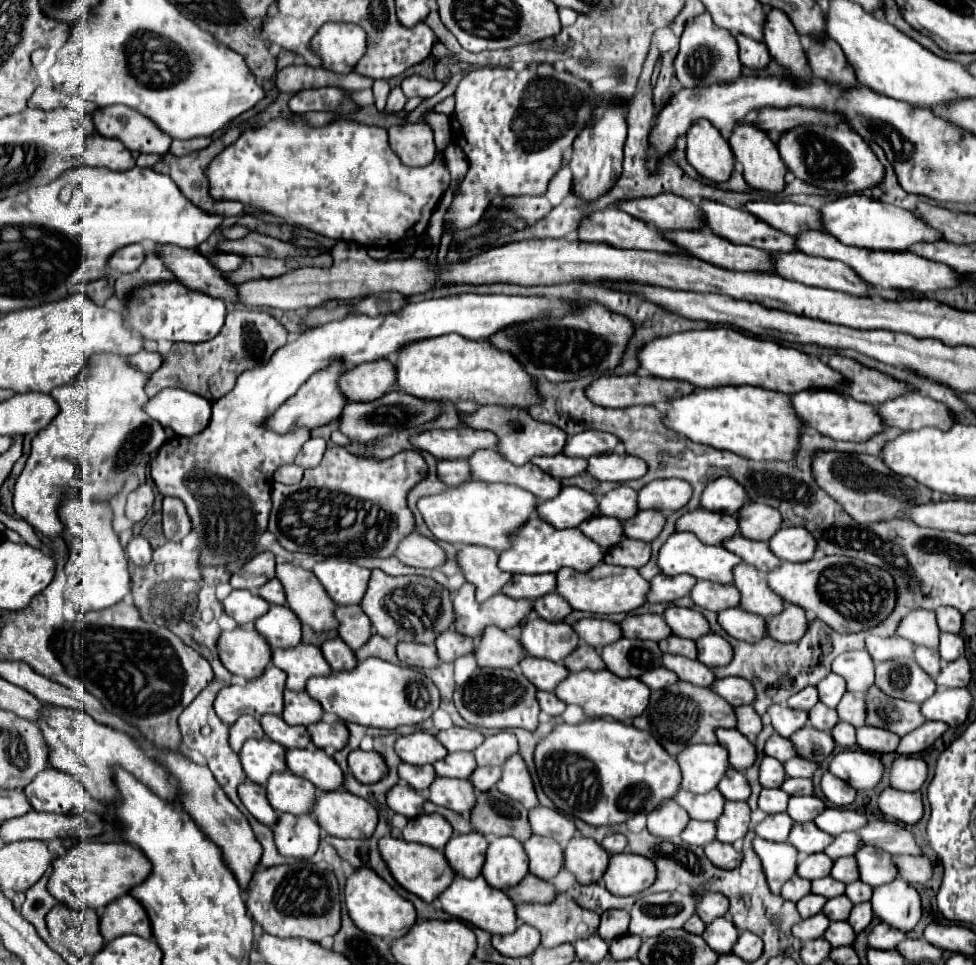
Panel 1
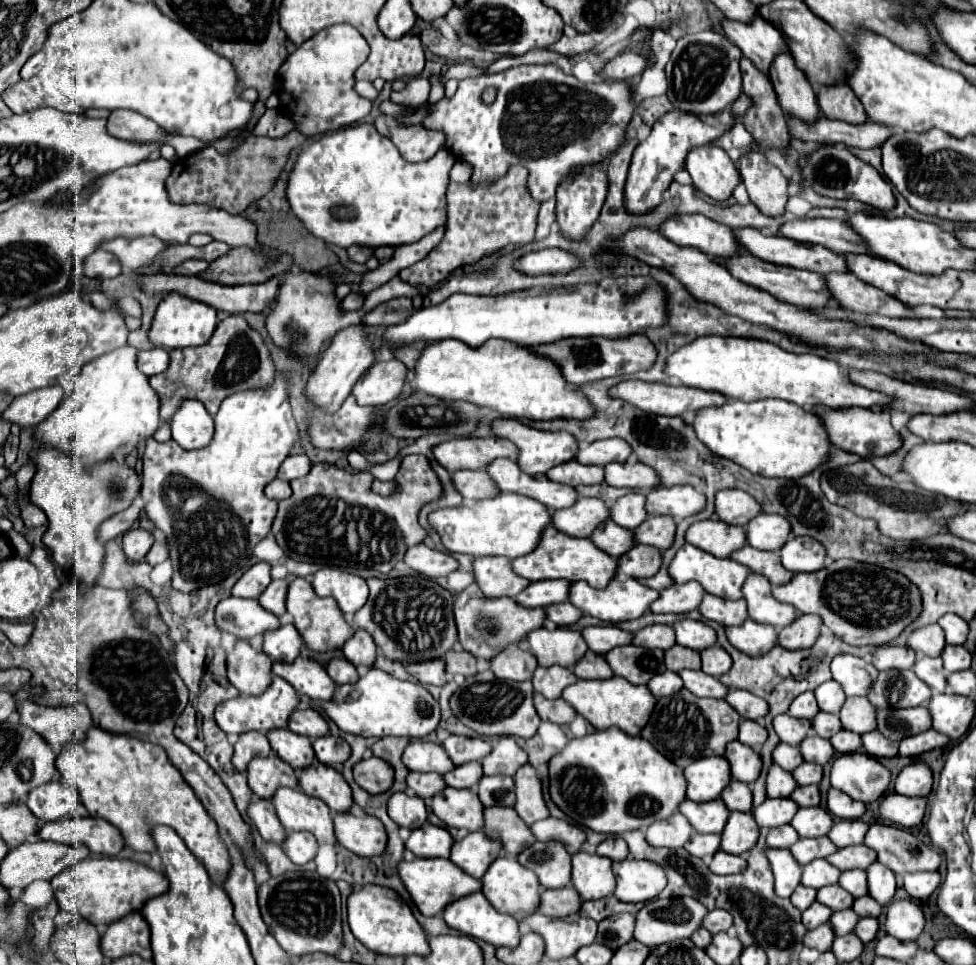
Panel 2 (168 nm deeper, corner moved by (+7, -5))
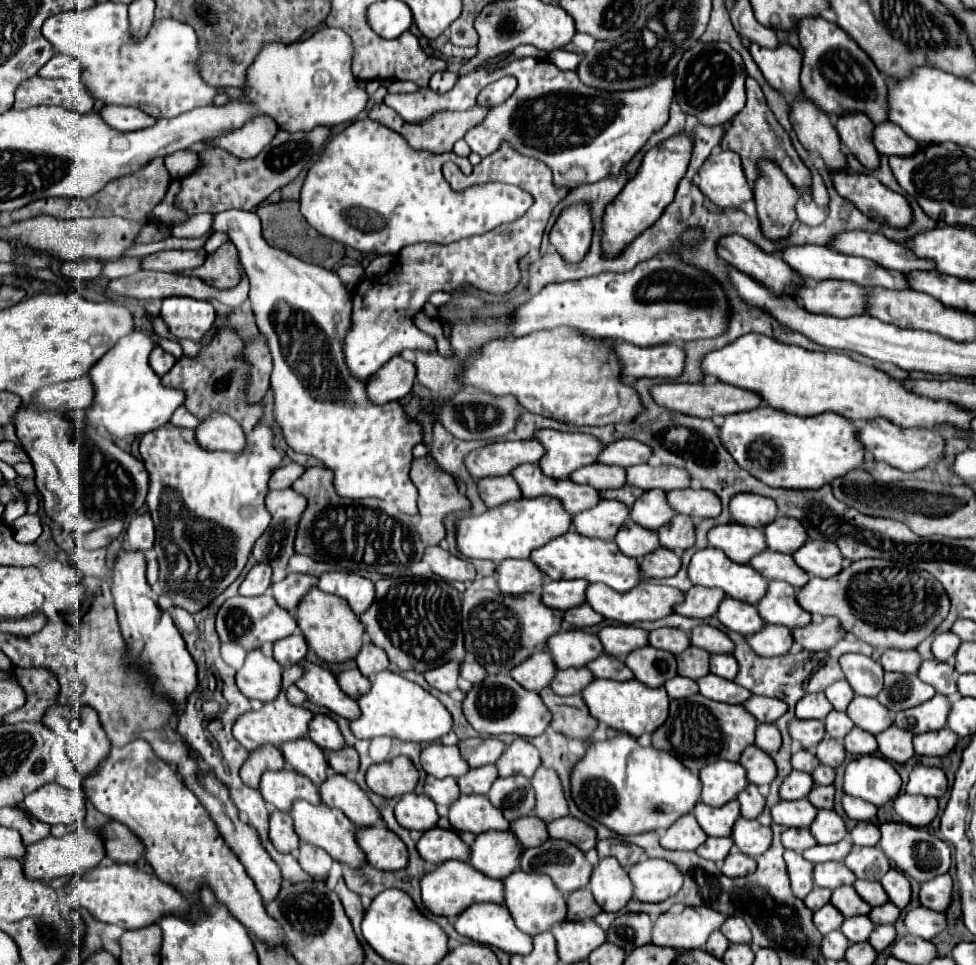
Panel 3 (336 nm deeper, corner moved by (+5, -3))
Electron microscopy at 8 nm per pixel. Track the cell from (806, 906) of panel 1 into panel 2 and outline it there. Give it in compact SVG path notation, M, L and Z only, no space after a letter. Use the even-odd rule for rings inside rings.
M815 901L807 911L803 911L803 925L807 929L815 929L815 927L827 923L829 917L831 917L831 909Z

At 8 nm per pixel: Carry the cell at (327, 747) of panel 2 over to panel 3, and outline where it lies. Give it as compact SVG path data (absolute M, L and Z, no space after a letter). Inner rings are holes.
M345 745L337 751L325 751L327 753L327 763L331 765L331 769L335 773L341 773L341 775L347 775L347 773L357 773L357 767L359 767L359 755L353 747Z

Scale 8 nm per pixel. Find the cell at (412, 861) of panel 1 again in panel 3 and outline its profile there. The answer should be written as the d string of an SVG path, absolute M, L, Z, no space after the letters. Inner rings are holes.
M445 861L435 867L435 871L429 871L421 877L421 899L423 905L435 913L435 915L445 915L445 917L455 917L459 915L465 907L477 901L499 901L501 899L501 881L491 879L487 875L481 875L479 871L473 871L465 861Z

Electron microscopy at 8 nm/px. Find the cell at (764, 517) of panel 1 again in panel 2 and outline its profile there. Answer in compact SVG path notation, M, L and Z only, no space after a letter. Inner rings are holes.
M761 513L747 525L747 543L763 551L779 551L791 537L791 523L781 515Z

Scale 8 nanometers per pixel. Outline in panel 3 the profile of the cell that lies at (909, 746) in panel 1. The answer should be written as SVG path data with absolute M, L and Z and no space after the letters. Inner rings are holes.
M939 729L931 733L921 733L913 737L913 749L917 755L947 755L957 743L957 735L953 731Z

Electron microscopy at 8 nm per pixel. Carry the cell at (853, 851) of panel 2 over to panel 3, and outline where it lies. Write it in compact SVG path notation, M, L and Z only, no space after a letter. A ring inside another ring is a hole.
M853 847L843 863L857 875L857 879L879 881L881 875L891 869L891 863L879 847Z

